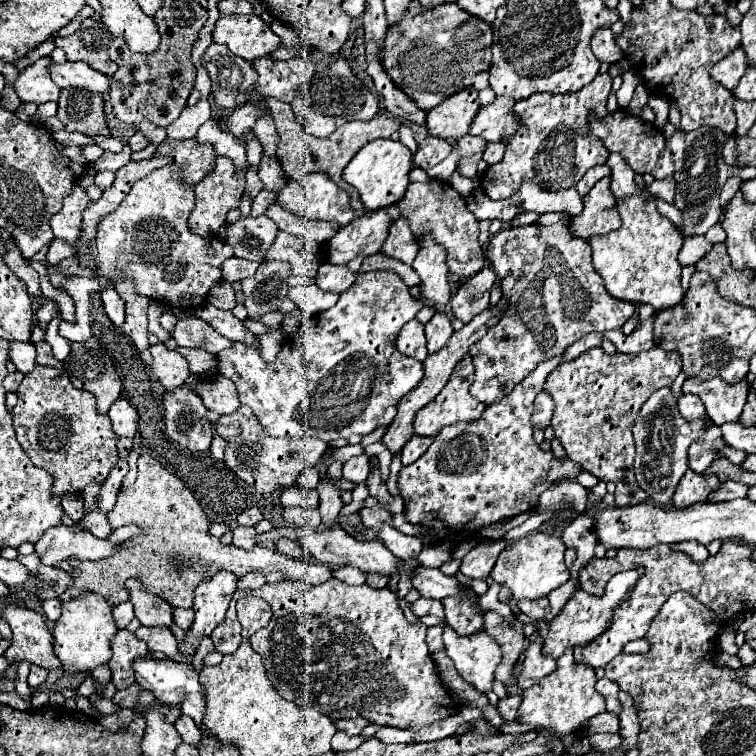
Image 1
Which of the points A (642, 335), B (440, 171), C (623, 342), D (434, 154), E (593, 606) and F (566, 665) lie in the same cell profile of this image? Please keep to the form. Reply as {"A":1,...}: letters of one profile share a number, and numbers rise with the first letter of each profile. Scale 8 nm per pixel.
{"A":1,"B":2,"C":1,"D":3,"E":4,"F":5}

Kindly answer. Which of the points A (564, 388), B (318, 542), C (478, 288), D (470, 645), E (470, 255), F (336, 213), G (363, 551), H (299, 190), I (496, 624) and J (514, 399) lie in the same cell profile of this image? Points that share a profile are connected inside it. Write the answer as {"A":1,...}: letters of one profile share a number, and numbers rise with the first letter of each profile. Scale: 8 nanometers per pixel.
{"A":1,"B":2,"C":3,"D":4,"E":5,"F":6,"G":2,"H":6,"I":7,"J":8}

